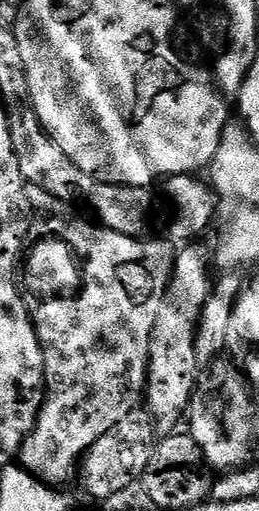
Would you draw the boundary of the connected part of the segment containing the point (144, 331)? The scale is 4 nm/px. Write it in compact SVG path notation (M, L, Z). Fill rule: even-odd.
M35 185L27 186L25 198L29 201L36 225L44 226L46 235L60 235L82 262L81 287L76 300L57 296L57 299L47 300L39 309L34 309L37 338L41 342L45 358L45 395L35 429L25 438L17 457L23 471L30 472L44 484L63 486L70 476L72 479L76 475L77 465L89 446L93 446L97 438L109 434L109 430L113 430L113 426L117 426L117 422L121 422L125 414L140 407L144 399L147 390L147 355L153 334L153 322L157 322L165 290L171 281L177 248L170 239L151 240L152 238L119 234L89 218L73 220L65 228L62 214L64 201Z

